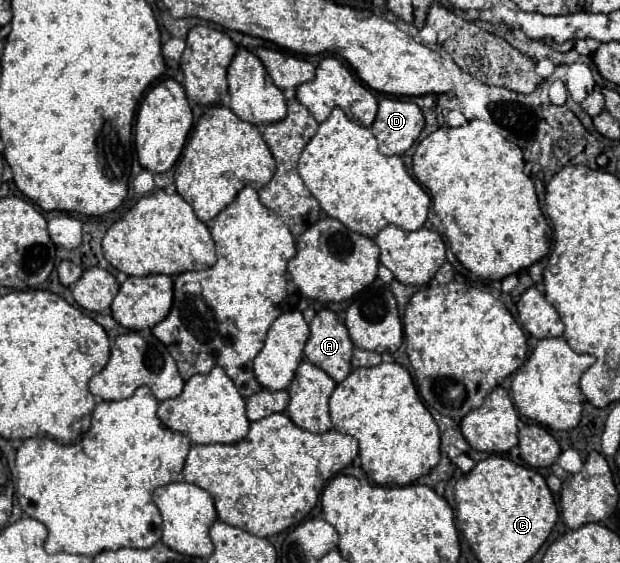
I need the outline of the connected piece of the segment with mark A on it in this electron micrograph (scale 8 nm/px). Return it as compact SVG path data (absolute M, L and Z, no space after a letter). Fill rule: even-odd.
M325 307L316 312L309 324L310 336L304 348L304 356L336 382L342 382L350 374L350 358L354 344L346 326L337 314Z

